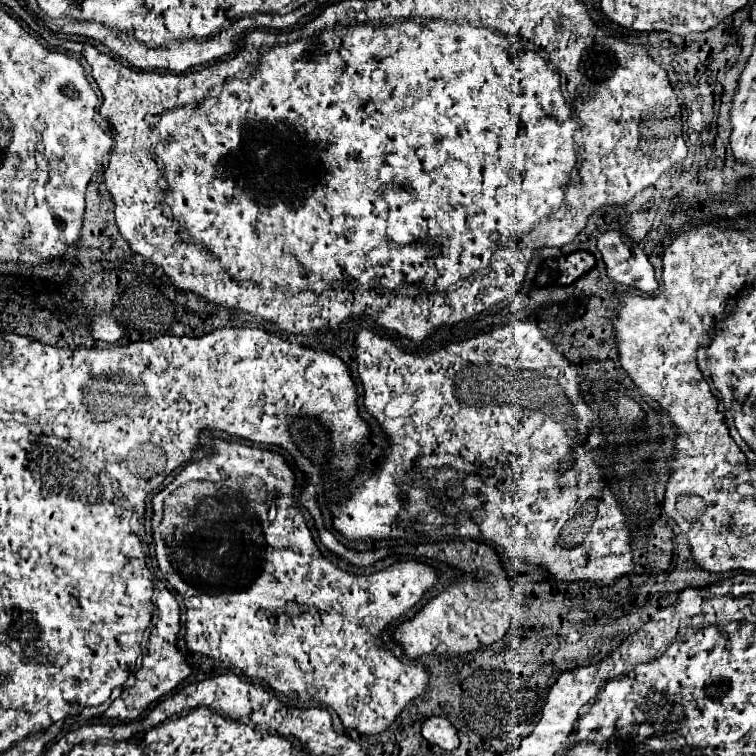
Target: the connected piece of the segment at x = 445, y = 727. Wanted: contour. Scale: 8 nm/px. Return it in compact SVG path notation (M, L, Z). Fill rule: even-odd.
M430 716L424 720L422 724L422 736L434 744L440 746L446 752L452 752L454 748L458 748L458 734L456 728L442 716Z

